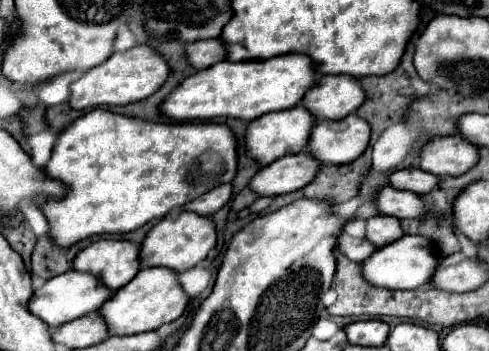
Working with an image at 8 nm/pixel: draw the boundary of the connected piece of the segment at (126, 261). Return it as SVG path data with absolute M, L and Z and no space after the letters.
M98 240L78 252L74 268L92 272L118 290L140 270L140 248L130 240Z

